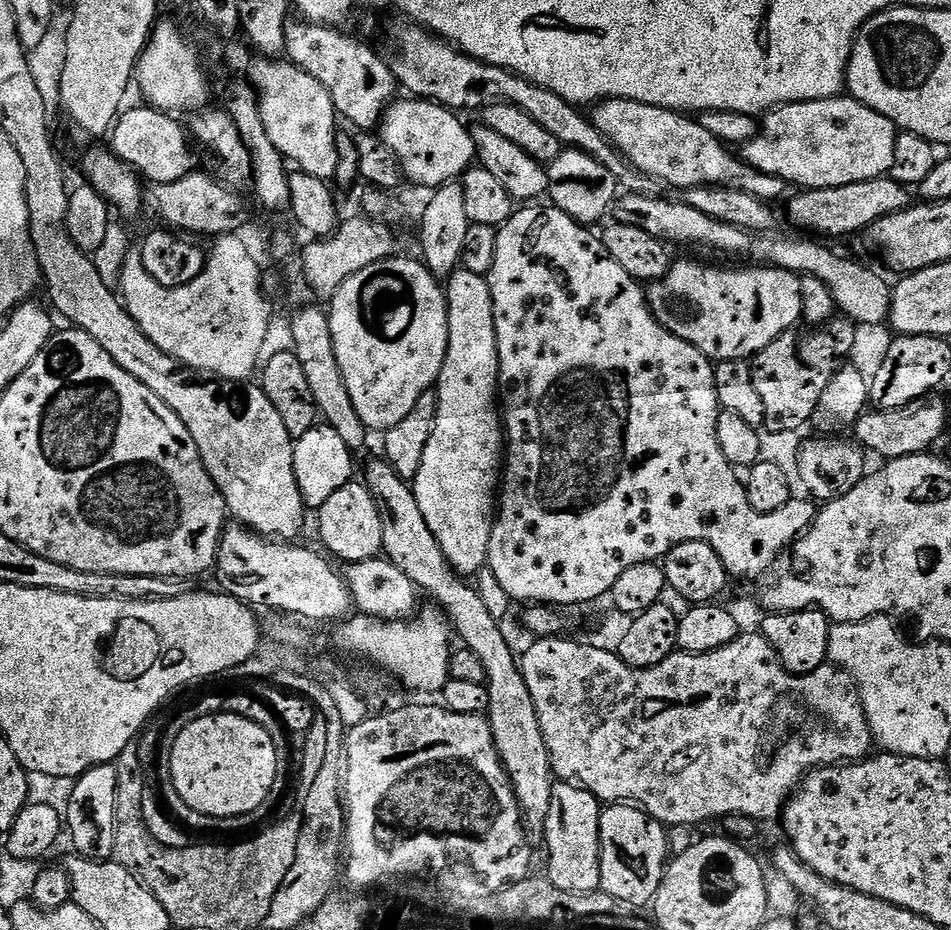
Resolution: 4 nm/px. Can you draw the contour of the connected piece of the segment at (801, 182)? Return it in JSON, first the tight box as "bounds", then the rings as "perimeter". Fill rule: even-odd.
{"bounds":[742,94,897,190],"perimeter":[[[841,94],[825,100],[803,100],[773,108],[759,121],[756,137],[743,145],[742,158],[759,172],[774,174],[788,186],[797,184],[795,187],[800,190],[837,188],[888,176],[894,166],[894,142],[897,135],[897,126],[890,122],[890,118],[878,114],[878,110],[870,110],[870,106],[847,94]]]}

